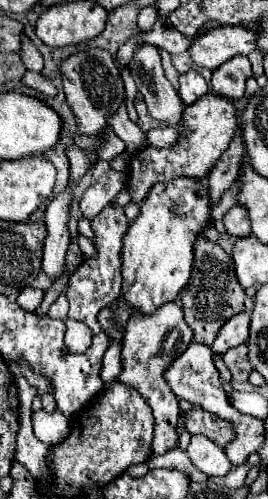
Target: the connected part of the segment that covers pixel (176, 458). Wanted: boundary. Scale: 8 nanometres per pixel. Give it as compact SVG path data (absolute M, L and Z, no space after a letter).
M174 448L174 450L168 450L164 456L150 456L148 458L148 466L150 470L152 468L180 468L182 472L188 472L190 480L192 482L204 482L208 480L194 464L192 460L188 460L188 454L180 448Z

